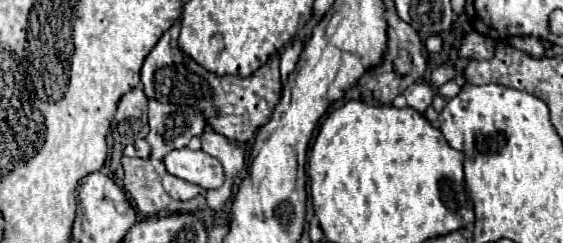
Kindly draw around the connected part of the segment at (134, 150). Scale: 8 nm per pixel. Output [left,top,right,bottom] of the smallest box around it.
[124,139,150,157]

